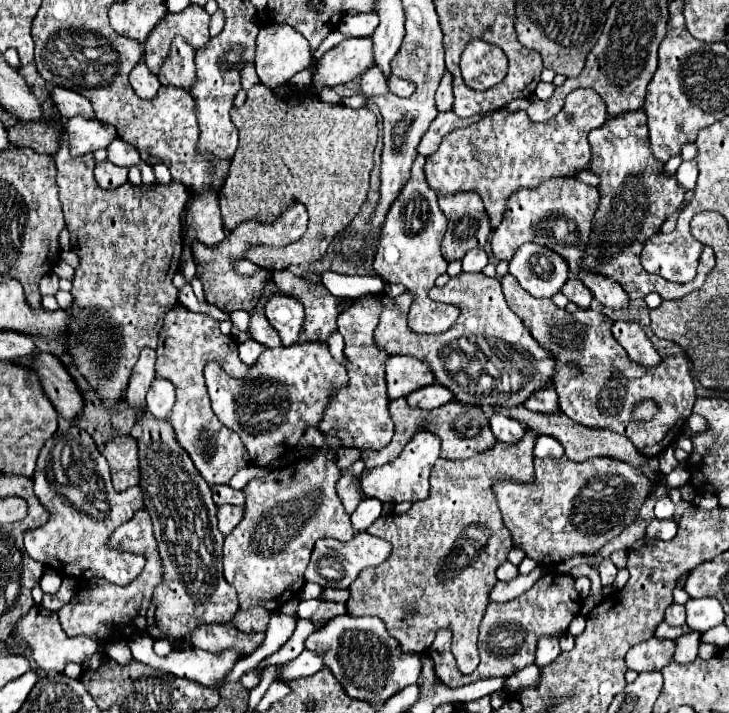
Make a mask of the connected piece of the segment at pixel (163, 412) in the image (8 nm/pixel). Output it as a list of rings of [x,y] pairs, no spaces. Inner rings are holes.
[[[156,377],[146,395],[146,407],[154,417],[168,419],[174,399],[176,399],[176,387],[170,381],[166,381],[166,377]]]

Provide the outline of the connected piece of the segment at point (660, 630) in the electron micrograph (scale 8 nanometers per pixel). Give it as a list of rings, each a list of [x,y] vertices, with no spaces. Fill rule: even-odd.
[[[662,621],[662,623],[656,627],[654,635],[656,635],[658,639],[676,639],[678,635],[682,635],[682,633],[686,633],[686,631],[690,631],[688,625],[684,625],[684,627],[672,627],[672,625],[668,625],[666,621]]]

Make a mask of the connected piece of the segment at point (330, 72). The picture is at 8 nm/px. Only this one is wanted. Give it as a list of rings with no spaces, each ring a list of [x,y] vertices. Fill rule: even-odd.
[[[344,39],[340,45],[322,55],[322,59],[318,61],[318,73],[312,79],[310,87],[314,93],[318,93],[322,85],[332,87],[338,83],[348,83],[350,79],[356,79],[366,73],[370,67],[374,67],[372,39]]]

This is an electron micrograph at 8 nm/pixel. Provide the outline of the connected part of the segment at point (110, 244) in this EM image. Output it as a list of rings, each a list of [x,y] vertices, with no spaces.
[[[62,135],[62,147],[54,153],[58,167],[56,183],[60,191],[60,203],[64,209],[66,227],[70,231],[72,251],[80,257],[80,267],[72,279],[74,305],[68,309],[72,323],[68,335],[68,349],[74,357],[76,367],[84,373],[90,385],[104,399],[106,409],[112,409],[128,385],[134,363],[138,361],[140,349],[156,349],[158,333],[166,313],[178,303],[178,289],[172,285],[174,273],[180,269],[182,255],[182,237],[178,229],[180,213],[190,197],[190,191],[180,182],[172,181],[170,185],[155,183],[134,187],[126,183],[114,191],[100,189],[94,179],[94,157],[72,157],[68,153],[66,135]]]

